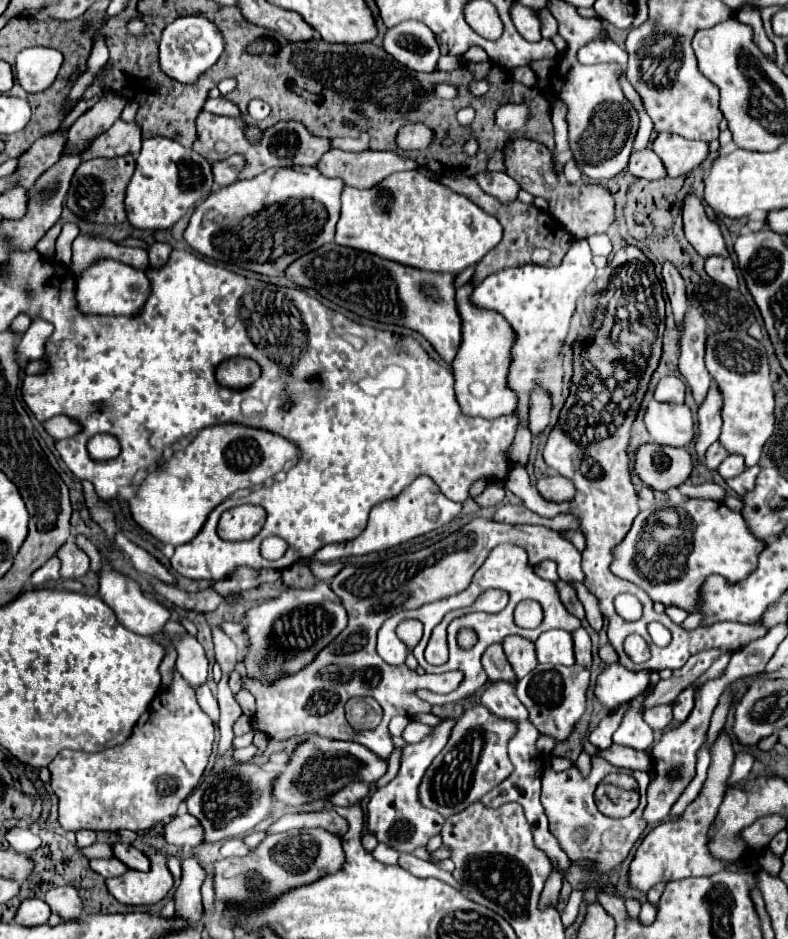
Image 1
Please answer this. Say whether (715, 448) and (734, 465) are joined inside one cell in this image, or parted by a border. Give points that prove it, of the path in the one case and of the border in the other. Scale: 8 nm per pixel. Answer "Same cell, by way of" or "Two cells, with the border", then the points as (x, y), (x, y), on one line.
Two cells, with the border (717, 471), (717, 468), (723, 463), (723, 460), (726, 460), (730, 456), (730, 454)

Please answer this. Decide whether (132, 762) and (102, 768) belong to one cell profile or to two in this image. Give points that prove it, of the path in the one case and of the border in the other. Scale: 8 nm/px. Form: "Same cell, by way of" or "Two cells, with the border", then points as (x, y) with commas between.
Same cell, by way of (119, 762)

